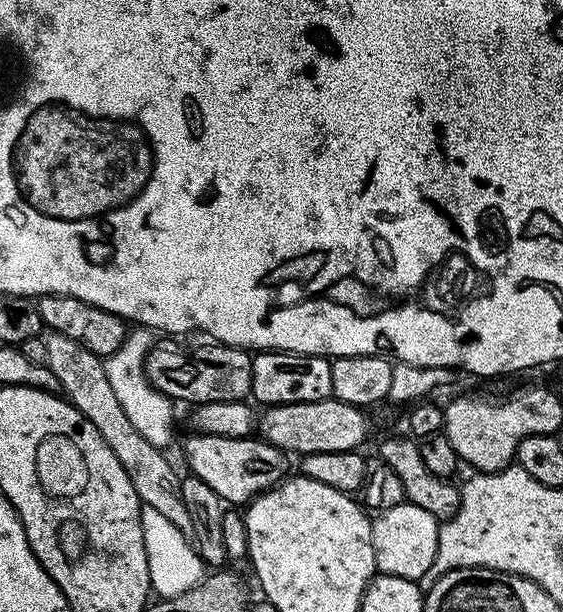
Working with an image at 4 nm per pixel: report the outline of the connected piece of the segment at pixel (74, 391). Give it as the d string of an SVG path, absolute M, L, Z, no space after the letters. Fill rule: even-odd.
M50 332L46 337L47 367L57 377L60 390L68 402L87 420L92 421L94 428L104 437L105 443L112 449L117 461L125 469L129 481L133 484L140 502L161 513L168 521L173 521L186 539L194 540L193 524L185 509L185 497L181 497L183 479L175 472L175 467L166 459L160 448L149 444L145 437L130 424L125 409L118 402L110 386L109 377L105 374L102 356L89 352L85 346L72 341L64 334Z

